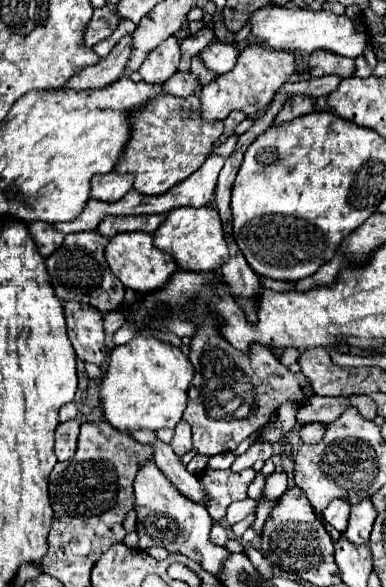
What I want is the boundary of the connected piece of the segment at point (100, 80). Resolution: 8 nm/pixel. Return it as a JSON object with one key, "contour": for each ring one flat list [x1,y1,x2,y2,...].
{"contour":[[131,35,123,37,113,47,113,51,105,59,101,59,101,63,87,67,81,73,73,75,65,83,65,89,75,89,75,91,101,89,101,87,107,87,109,83,115,83,117,77,123,73,127,61,129,61,129,53,131,53,131,41,129,39,131,39]]}

